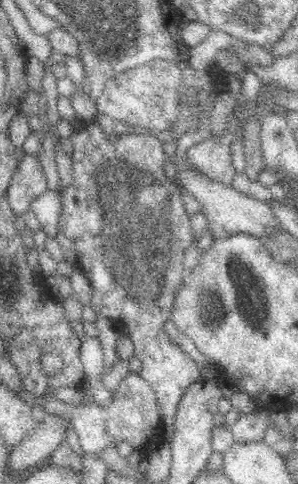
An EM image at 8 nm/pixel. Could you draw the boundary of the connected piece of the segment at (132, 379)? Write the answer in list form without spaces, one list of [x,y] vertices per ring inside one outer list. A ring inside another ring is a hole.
[[[134,371],[127,374],[123,381],[113,383],[111,392],[111,398],[105,406],[100,406],[94,401],[85,407],[71,407],[71,404],[65,405],[50,394],[40,396],[38,405],[49,416],[61,415],[70,418],[83,454],[101,457],[107,448],[127,444],[133,451],[139,451],[145,459],[148,459],[152,451],[165,444],[164,423],[155,394],[147,381]]]

